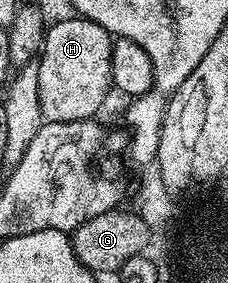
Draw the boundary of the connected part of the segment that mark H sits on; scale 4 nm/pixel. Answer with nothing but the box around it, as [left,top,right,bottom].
[36,16,114,122]

